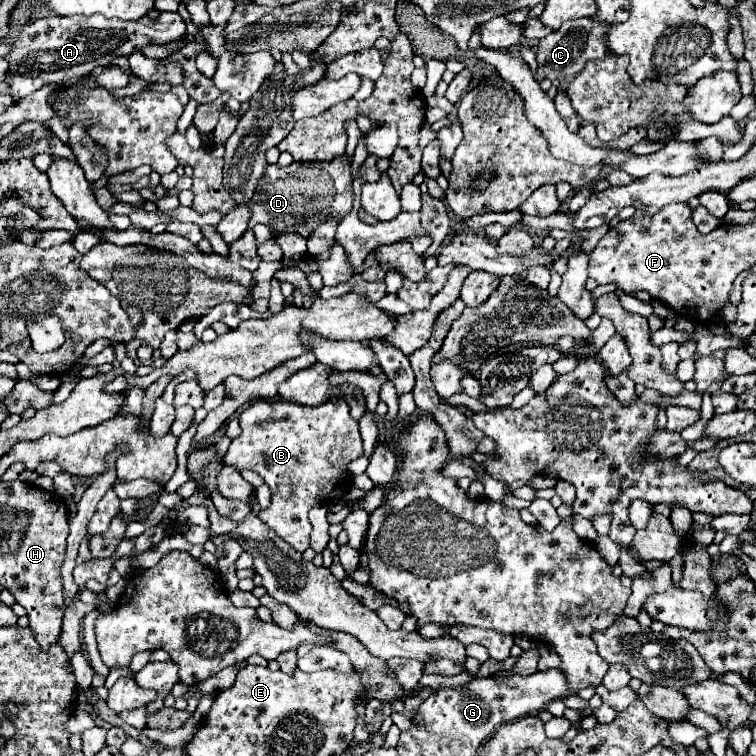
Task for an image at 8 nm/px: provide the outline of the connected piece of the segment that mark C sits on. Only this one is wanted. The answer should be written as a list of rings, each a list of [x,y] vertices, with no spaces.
[[[578,18],[564,22],[556,32],[550,36],[542,38],[536,46],[536,82],[540,80],[562,80],[562,78],[572,78],[574,74],[580,74],[586,62],[590,60],[602,60],[606,58],[606,44],[604,44],[604,34],[608,26],[594,24],[590,18]]]

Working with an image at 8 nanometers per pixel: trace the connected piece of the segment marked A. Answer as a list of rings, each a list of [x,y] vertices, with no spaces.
[[[160,12],[156,20],[148,16],[140,20],[120,20],[120,18],[104,18],[102,14],[94,16],[54,16],[36,20],[20,32],[18,38],[12,40],[12,52],[6,56],[12,62],[12,72],[20,72],[26,76],[40,76],[46,84],[64,82],[70,78],[78,78],[90,74],[98,66],[106,66],[110,60],[118,56],[130,56],[136,48],[148,46],[152,40],[156,44],[172,42],[184,38],[186,22],[180,14]]]

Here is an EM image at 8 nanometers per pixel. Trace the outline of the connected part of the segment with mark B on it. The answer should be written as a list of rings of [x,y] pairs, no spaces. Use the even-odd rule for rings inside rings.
[[[344,400],[324,402],[320,406],[302,406],[294,402],[256,402],[240,414],[240,428],[242,434],[230,444],[224,462],[238,470],[254,470],[264,478],[272,492],[272,504],[270,508],[260,512],[260,520],[266,522],[294,550],[304,552],[308,548],[308,538],[312,530],[308,522],[310,508],[314,504],[340,500],[348,492],[352,482],[352,474],[346,468],[348,462],[364,454],[358,422],[350,416],[350,406]]]

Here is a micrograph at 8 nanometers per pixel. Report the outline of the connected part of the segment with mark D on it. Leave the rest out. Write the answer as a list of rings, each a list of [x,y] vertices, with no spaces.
[[[346,156],[334,158],[331,162],[292,162],[286,168],[278,164],[268,164],[262,182],[250,202],[252,216],[250,228],[256,224],[266,224],[272,230],[284,232],[298,224],[308,224],[310,228],[320,226],[326,218],[338,218],[338,222],[352,210],[352,168]]]

